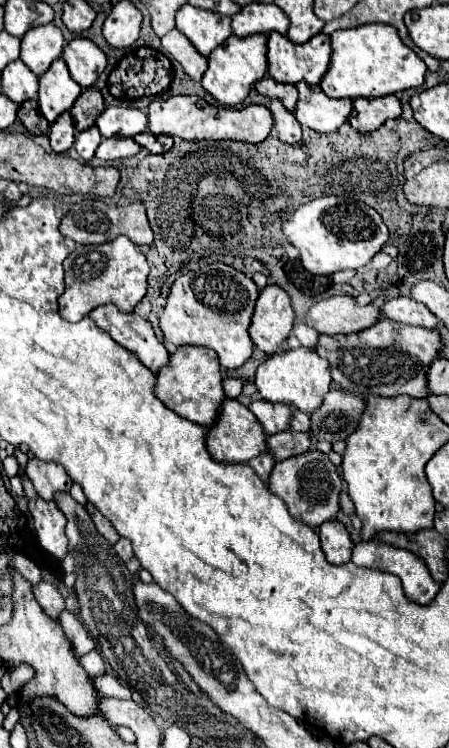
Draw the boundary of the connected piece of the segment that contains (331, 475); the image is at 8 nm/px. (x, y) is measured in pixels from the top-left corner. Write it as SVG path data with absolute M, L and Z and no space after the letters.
M308 450L306 454L276 462L268 478L268 490L286 502L292 518L300 520L310 528L318 528L320 524L336 516L336 512L340 510L340 504L338 504L340 488L342 488L342 478L338 476L336 466L330 462L326 454L318 450Z

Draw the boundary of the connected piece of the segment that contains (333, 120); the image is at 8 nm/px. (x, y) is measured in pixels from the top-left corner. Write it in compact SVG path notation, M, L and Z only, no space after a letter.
M300 82L296 88L300 92L300 98L294 116L302 126L312 128L314 132L334 132L348 120L352 112L350 98L332 100L322 92L318 84Z

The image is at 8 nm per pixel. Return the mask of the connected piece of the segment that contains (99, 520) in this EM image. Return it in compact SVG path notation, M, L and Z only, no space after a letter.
M90 502L86 504L86 510L88 510L88 514L92 516L92 520L94 520L94 524L96 524L96 530L106 538L106 542L108 544L114 544L120 536L118 536L118 532L114 530L114 526L96 510L96 506L92 506Z

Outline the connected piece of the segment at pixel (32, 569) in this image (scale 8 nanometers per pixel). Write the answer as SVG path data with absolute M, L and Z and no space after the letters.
M14 554L12 564L14 564L14 568L16 568L32 586L36 586L36 584L42 582L42 570L40 570L30 558L26 558L26 556L22 556L22 554Z

